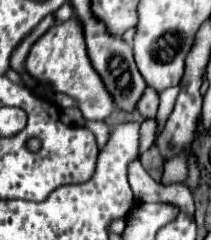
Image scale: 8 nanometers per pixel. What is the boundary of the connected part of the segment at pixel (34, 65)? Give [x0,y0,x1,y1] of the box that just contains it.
[25,16,115,120]

